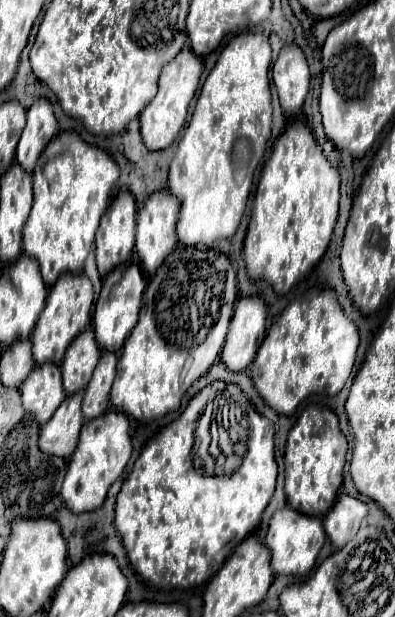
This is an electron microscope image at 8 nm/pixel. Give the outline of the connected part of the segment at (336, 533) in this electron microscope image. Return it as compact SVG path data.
M345 493L339 495L333 509L323 519L323 529L335 549L343 549L359 531L367 515L367 505Z

